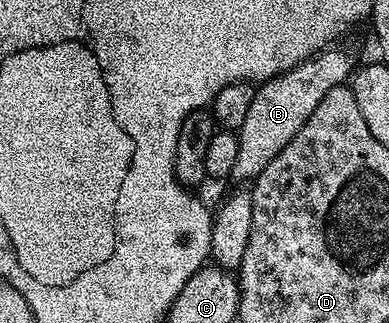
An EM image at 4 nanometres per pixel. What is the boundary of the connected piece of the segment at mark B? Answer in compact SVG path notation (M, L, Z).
M329 47L307 57L290 71L271 77L256 89L254 103L250 103L250 111L238 131L240 146L238 159L234 162L231 180L251 182L302 131L302 123L314 115L314 107L326 99L326 94L334 87L345 84L354 72L352 57L341 47Z

